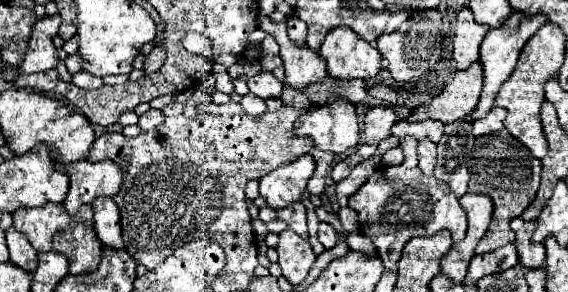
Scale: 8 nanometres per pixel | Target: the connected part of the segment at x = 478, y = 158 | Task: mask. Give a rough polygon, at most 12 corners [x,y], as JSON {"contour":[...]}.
{"contour":[[507,129],[475,137],[469,193],[493,199],[475,255],[515,239],[541,161]]}

